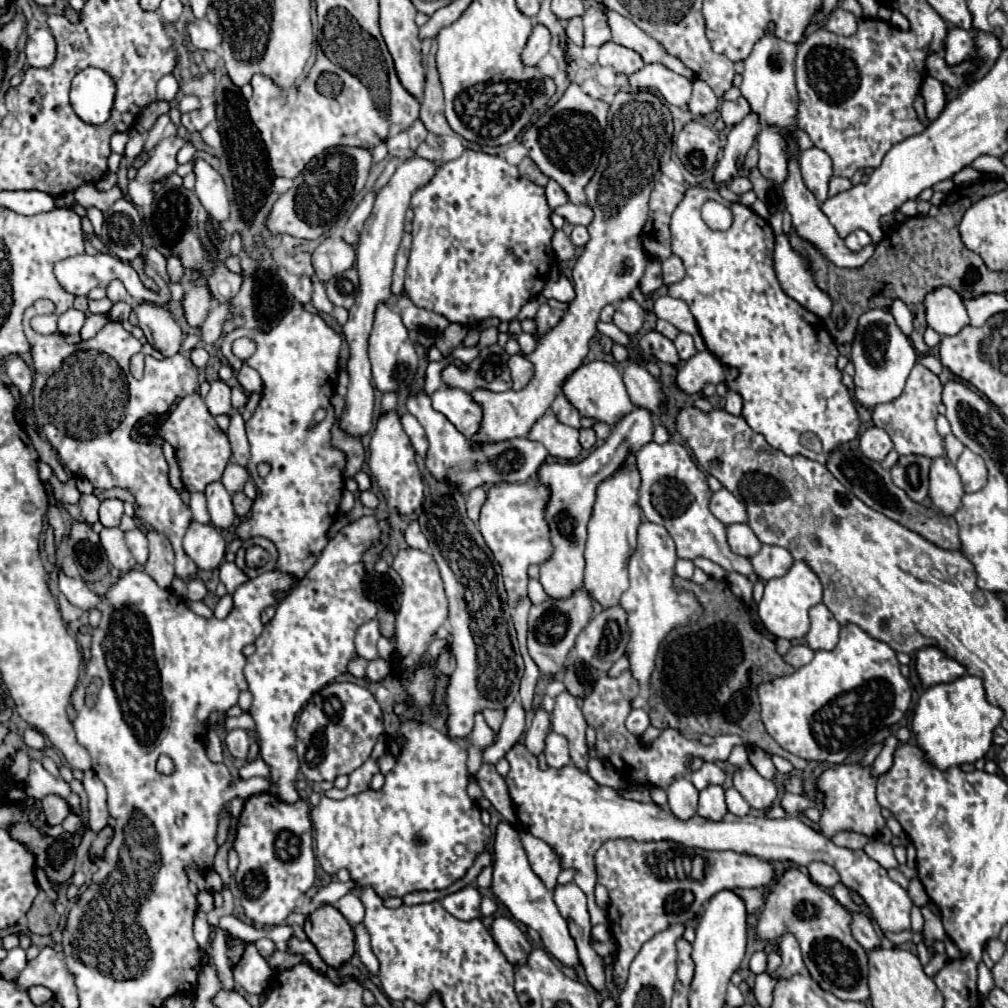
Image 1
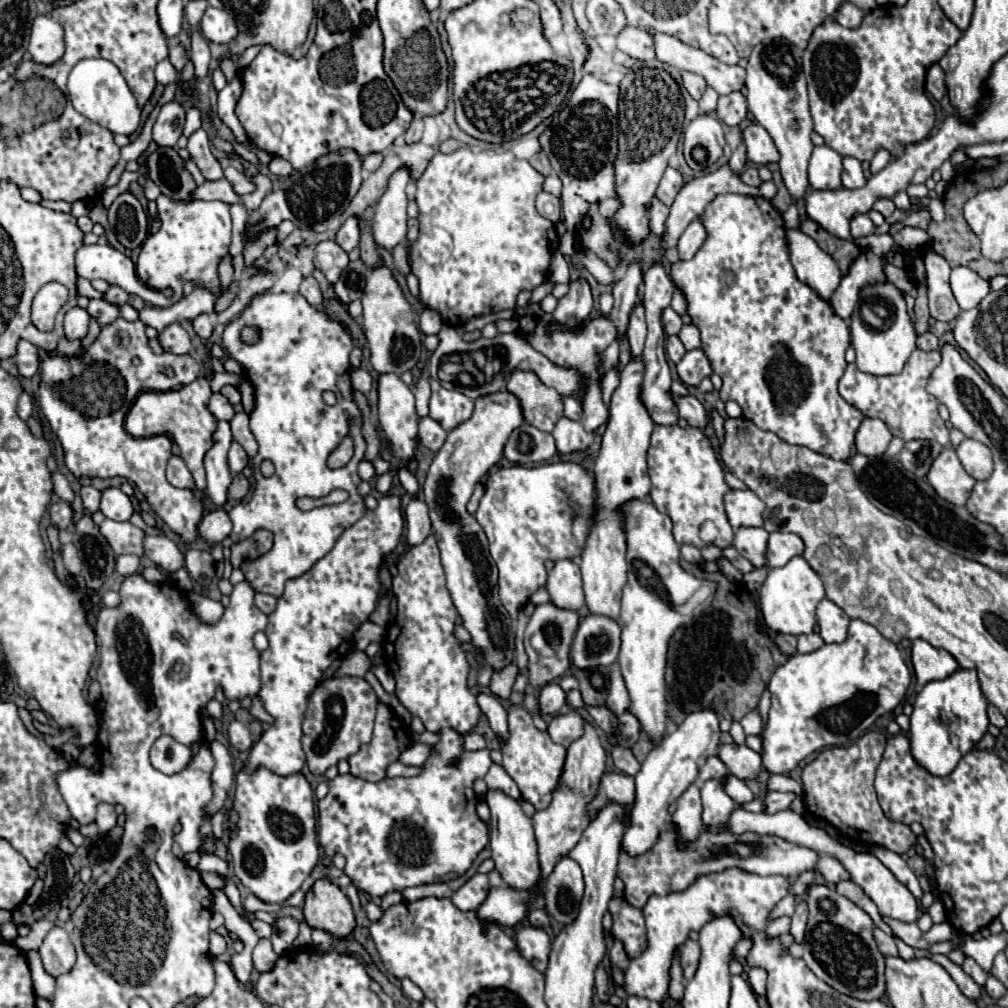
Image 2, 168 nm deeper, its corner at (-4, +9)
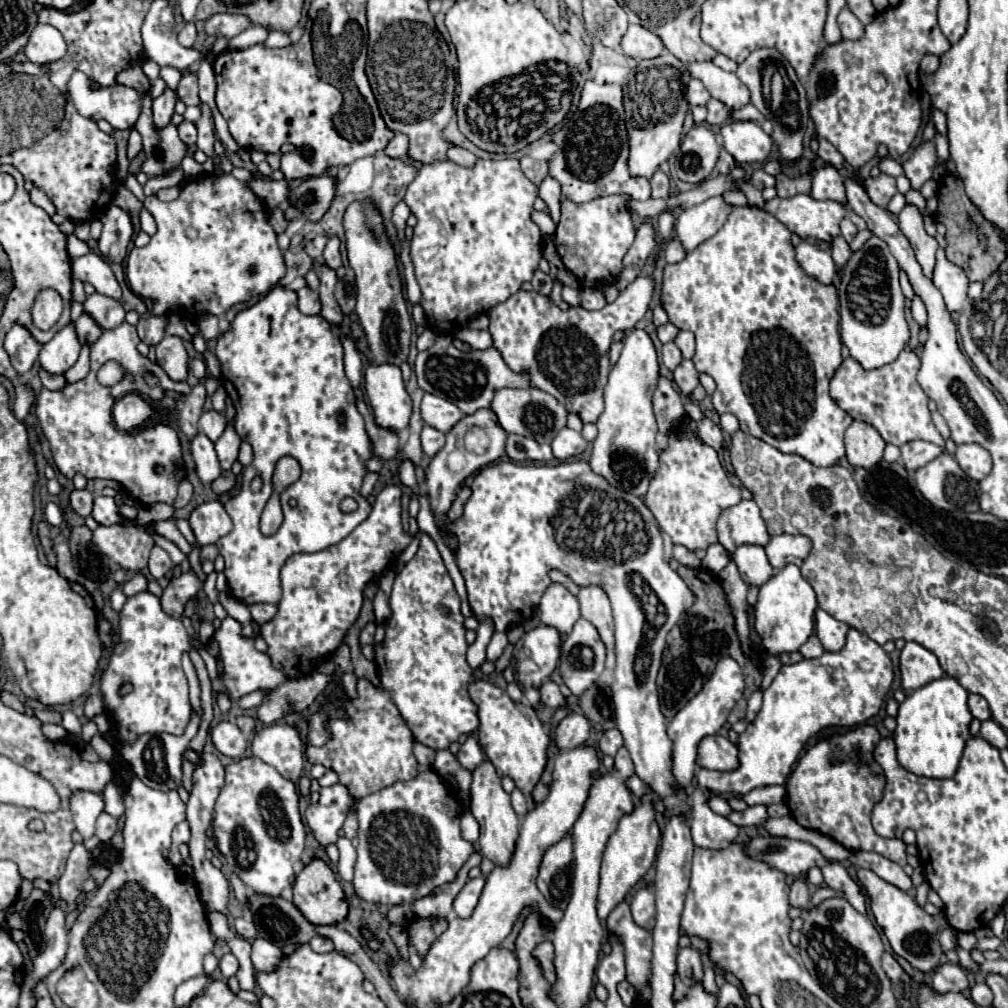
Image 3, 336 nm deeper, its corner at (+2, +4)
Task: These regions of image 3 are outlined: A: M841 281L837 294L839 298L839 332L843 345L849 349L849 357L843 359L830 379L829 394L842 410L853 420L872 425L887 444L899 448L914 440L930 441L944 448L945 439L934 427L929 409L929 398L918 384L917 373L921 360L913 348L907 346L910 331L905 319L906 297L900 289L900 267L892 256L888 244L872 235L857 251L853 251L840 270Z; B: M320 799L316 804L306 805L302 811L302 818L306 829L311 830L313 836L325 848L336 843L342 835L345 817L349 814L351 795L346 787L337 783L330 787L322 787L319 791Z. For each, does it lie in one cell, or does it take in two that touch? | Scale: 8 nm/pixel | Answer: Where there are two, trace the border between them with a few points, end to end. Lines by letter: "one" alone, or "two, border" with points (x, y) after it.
A: two, border (906, 345), (894, 359), (876, 368), (867, 369), (850, 356)
B: one

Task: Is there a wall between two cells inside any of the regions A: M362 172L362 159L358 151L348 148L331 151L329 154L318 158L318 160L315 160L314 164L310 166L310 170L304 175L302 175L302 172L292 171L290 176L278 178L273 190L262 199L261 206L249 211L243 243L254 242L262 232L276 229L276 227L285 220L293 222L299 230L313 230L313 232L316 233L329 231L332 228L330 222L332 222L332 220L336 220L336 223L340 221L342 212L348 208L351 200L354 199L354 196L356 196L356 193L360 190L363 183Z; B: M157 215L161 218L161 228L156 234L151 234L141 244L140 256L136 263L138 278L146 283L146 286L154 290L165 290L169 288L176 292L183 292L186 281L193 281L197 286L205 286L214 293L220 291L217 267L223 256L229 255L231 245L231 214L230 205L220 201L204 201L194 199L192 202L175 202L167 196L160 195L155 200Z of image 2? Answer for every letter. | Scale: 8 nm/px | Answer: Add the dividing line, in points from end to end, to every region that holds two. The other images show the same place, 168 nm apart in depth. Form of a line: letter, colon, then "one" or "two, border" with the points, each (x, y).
A: one
B: one

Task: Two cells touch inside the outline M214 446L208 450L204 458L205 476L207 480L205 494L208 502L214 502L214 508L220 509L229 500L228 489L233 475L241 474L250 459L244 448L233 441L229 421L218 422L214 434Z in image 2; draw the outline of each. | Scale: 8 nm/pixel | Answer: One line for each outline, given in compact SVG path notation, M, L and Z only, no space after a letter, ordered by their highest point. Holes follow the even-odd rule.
M229 421L218 422L214 434L214 446L208 450L204 458L205 476L207 480L205 494L208 502L214 502L214 508L220 509L229 500L228 489L232 484L233 475L227 463L227 455L233 436Z
M233 441L227 455L227 463L232 475L241 474L244 467L250 464L250 459L244 448Z

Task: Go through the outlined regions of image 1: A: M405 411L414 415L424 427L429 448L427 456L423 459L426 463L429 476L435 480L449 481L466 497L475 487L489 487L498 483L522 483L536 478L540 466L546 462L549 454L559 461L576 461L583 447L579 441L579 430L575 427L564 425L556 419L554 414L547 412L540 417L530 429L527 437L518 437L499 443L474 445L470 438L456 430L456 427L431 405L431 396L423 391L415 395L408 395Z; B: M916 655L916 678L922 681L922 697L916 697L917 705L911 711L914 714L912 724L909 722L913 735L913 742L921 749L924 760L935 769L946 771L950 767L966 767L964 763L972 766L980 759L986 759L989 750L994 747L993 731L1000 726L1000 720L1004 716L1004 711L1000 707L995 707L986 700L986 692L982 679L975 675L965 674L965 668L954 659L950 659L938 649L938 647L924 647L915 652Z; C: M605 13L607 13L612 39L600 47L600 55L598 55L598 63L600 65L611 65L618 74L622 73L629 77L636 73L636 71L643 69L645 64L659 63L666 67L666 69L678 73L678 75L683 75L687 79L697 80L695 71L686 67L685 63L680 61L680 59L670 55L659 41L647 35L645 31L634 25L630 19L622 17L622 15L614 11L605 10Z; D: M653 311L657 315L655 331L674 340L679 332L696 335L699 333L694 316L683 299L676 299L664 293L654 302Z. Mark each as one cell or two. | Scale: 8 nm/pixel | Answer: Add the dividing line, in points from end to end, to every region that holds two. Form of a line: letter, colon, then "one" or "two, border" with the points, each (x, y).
A: two, border (526, 437), (537, 440), (549, 453)
B: two, border (965, 674), (949, 682), (939, 682), (924, 688)
C: two, border (611, 41), (635, 50), (645, 63)
D: two, border (657, 318), (667, 320), (679, 331)

